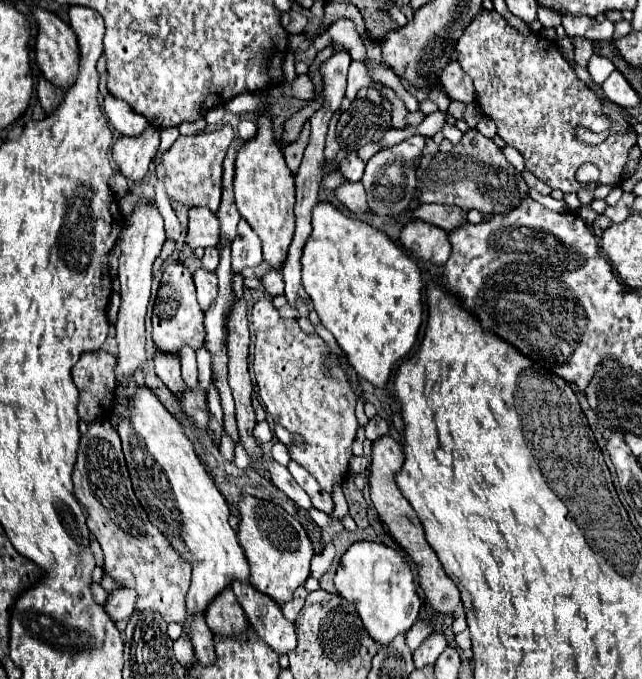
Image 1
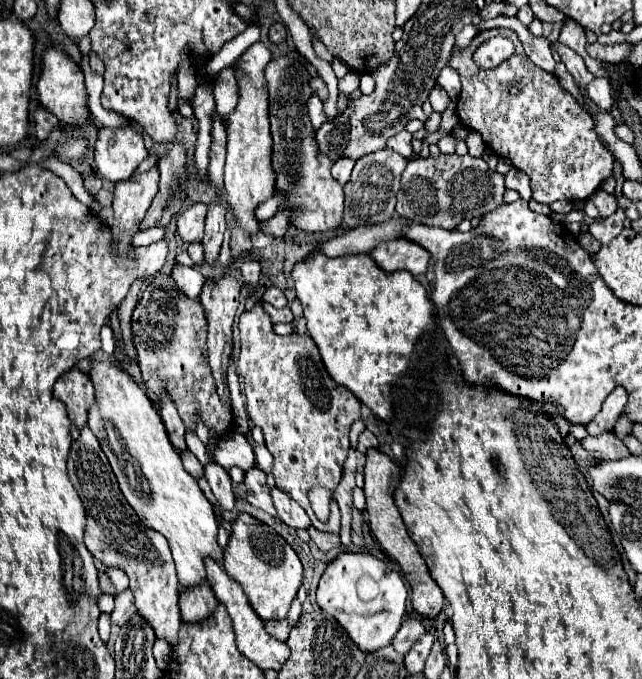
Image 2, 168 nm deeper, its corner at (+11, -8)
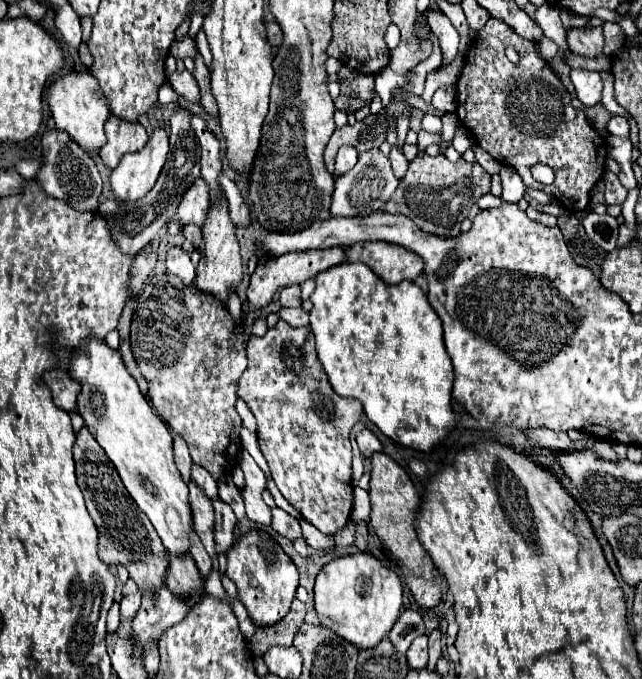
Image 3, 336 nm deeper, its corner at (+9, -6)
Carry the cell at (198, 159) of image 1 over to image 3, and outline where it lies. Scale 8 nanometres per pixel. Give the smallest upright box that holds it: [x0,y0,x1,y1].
[166,69,200,103]

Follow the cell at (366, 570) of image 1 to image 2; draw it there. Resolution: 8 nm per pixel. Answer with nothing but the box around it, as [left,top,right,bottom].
[316,553,408,653]

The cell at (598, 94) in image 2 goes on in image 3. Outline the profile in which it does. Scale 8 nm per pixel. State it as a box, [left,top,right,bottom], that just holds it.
[570,69,602,107]

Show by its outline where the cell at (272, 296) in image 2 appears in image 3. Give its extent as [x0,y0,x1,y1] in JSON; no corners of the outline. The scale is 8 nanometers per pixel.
[280,285,302,307]

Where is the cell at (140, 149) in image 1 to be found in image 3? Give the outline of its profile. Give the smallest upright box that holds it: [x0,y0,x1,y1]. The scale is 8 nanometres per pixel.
[100,115,148,169]

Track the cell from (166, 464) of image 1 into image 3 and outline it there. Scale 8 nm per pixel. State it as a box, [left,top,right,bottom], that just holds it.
[70,339,192,555]

